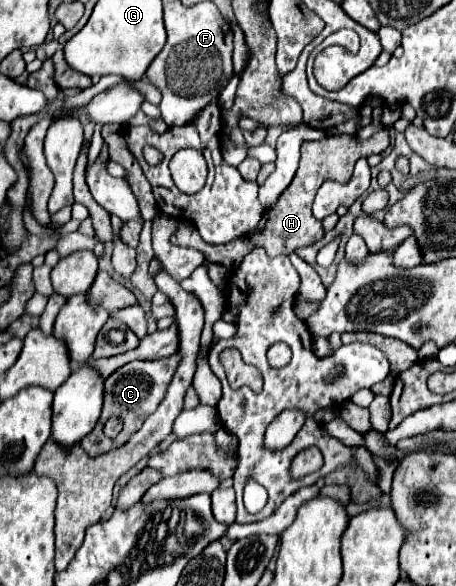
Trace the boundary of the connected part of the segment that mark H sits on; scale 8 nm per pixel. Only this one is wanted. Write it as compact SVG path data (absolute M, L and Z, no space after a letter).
M381 127L381 131L377 131L369 141L357 141L355 137L349 137L349 135L327 135L321 141L303 141L299 167L291 185L283 191L279 201L265 213L265 219L259 223L259 227L253 233L249 233L247 237L241 237L237 241L225 243L225 245L209 245L201 239L201 235L195 229L191 229L185 221L181 221L177 233L173 235L173 243L199 249L203 255L207 255L207 259L211 263L231 263L231 269L235 269L239 265L239 261L243 259L243 255L249 253L249 249L253 249L257 245L265 247L269 257L277 257L281 253L289 255L297 247L311 245L323 237L323 227L311 213L311 205L313 205L315 193L321 187L321 183L325 179L347 183L352 177L353 165L359 157L383 153L387 147L389 147L389 129L387 127Z

